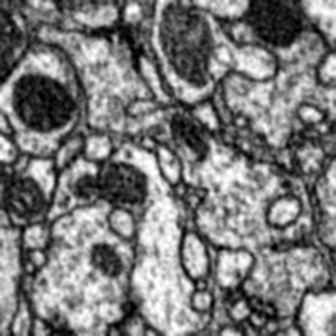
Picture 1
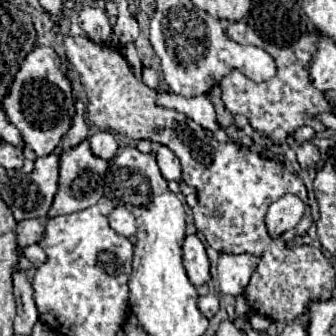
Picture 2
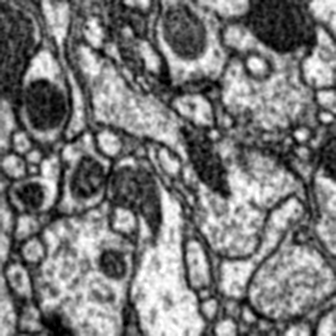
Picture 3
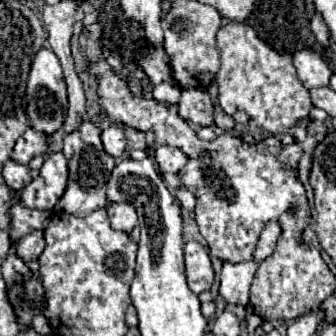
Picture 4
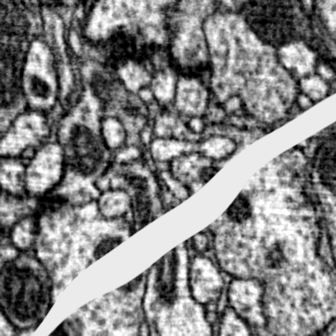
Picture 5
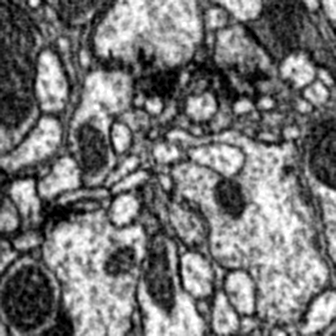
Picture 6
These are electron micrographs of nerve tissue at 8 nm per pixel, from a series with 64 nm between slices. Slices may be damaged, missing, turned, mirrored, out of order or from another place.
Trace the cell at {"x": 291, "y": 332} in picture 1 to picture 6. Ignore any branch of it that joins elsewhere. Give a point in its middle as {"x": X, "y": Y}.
{"x": 325, "y": 308}

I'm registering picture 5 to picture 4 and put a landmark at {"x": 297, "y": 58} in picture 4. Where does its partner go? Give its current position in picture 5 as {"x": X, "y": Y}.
{"x": 288, "y": 47}

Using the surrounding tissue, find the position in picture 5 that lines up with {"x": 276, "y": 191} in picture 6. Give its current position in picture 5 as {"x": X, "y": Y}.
{"x": 283, "y": 201}

